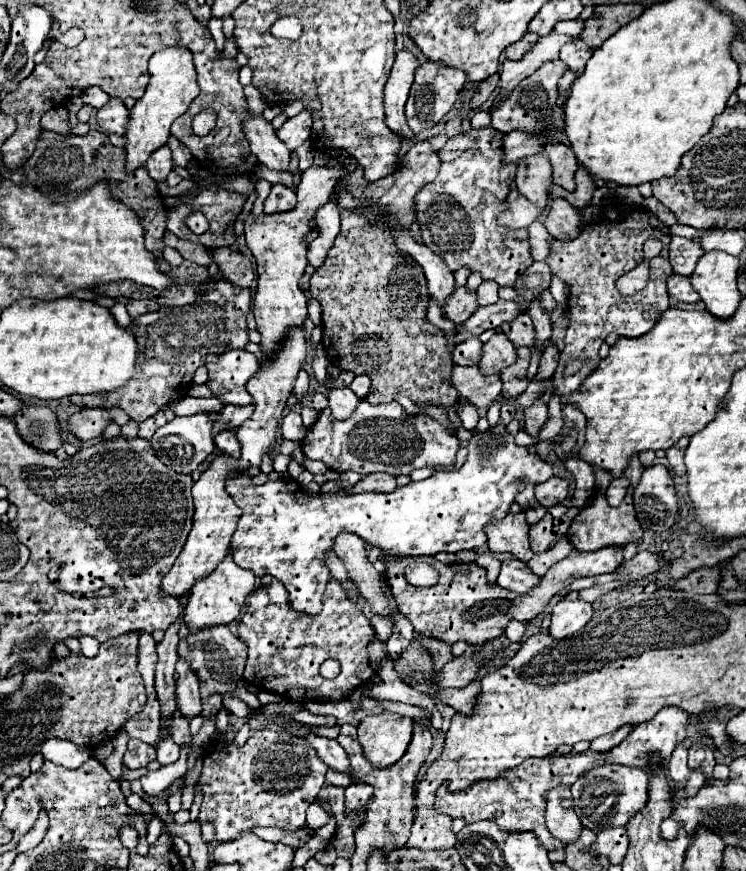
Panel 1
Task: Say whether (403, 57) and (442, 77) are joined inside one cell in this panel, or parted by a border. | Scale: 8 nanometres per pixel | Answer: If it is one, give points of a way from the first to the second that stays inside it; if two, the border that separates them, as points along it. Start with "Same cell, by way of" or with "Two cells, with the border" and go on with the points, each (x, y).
Two cells, with the border (416, 135), (407, 124), (405, 106), (407, 100), (409, 99), (410, 89), (413, 85), (415, 72), (417, 71), (417, 68), (419, 68), (420, 65)

